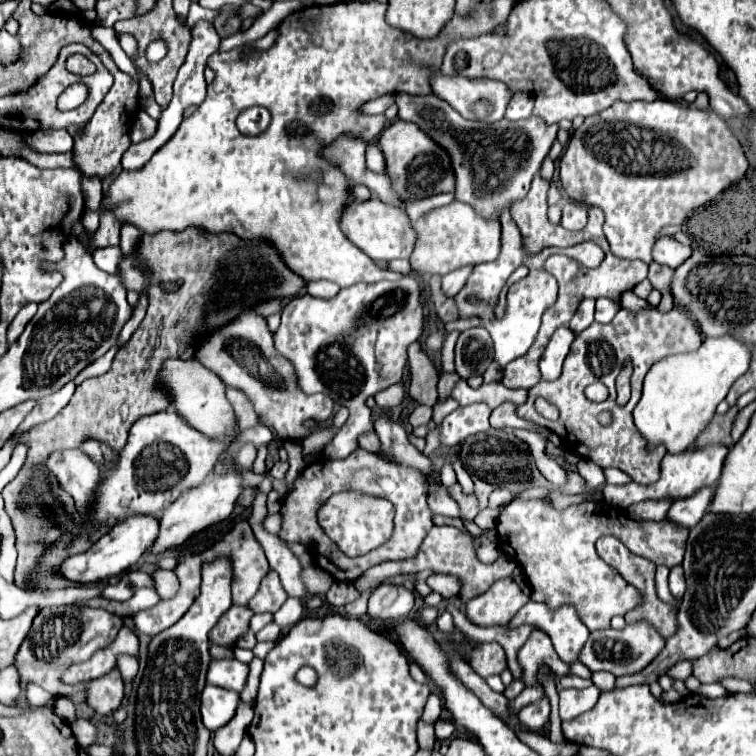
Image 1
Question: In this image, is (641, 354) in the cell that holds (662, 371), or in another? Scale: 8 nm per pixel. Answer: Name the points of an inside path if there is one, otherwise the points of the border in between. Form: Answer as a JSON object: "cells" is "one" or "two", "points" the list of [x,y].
{"cells":"two","points":[[633,417],[632,413],[642,396],[644,379],[652,365],[673,354],[697,351],[702,346],[703,338]]}

